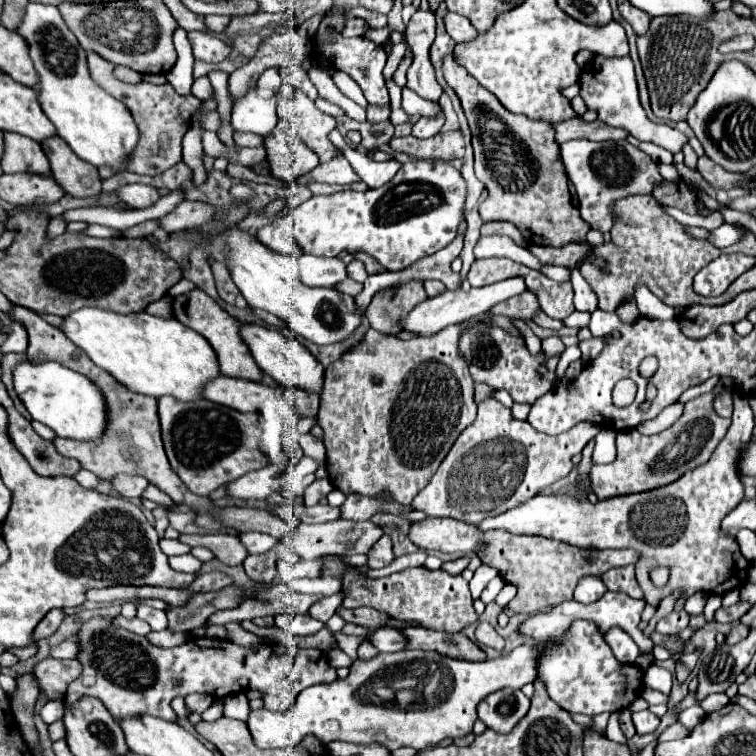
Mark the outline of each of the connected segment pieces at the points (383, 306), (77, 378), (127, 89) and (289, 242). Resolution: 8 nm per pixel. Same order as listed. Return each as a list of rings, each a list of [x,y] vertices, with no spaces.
[[[410,281],[406,285],[398,285],[390,289],[388,293],[376,295],[372,303],[368,305],[368,321],[372,329],[384,333],[384,335],[398,335],[400,321],[416,303],[420,303],[426,297],[422,281]]]
[[[56,361],[46,363],[20,363],[14,369],[14,389],[34,421],[40,421],[56,431],[58,437],[74,441],[96,441],[108,425],[106,399],[98,385],[88,377],[62,367]]]
[[[88,53],[88,69],[90,69],[92,79],[104,91],[108,91],[112,97],[120,99],[130,109],[130,113],[132,113],[132,117],[140,129],[140,143],[138,143],[130,163],[126,165],[126,171],[140,173],[140,175],[158,175],[158,173],[164,173],[166,169],[174,167],[178,161],[182,161],[182,137],[190,127],[192,115],[200,107],[198,97],[194,97],[192,93],[176,95],[176,89],[170,83],[164,83],[164,85],[152,85],[152,83],[130,85],[130,83],[118,81],[112,75],[114,65],[96,53]]]
[[[282,215],[282,217],[274,219],[272,223],[268,223],[266,227],[258,229],[256,239],[264,247],[268,247],[276,253],[284,253],[294,259],[298,259],[302,255],[302,251],[296,247],[294,239],[292,239],[292,217],[290,215]]]

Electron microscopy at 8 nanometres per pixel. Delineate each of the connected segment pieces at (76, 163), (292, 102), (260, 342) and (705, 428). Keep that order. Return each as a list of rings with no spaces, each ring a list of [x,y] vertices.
[[[52,137],[42,143],[50,159],[54,181],[72,197],[96,197],[102,191],[102,179],[90,163],[82,163],[76,153],[60,139]]]
[[[286,83],[280,85],[280,91],[276,91],[276,95],[280,97],[278,117],[298,123],[302,141],[320,155],[320,161],[332,159],[338,153],[338,149],[328,139],[328,133],[336,129],[336,119],[318,111],[314,101],[310,101],[306,93],[292,89]]]
[[[242,323],[240,335],[248,343],[258,367],[262,367],[262,371],[270,375],[280,387],[284,389],[294,387],[310,395],[320,395],[320,391],[324,389],[324,367],[302,343],[298,343],[296,339],[284,337],[280,331],[258,327],[258,325],[248,325],[248,323]]]
[[[714,391],[688,401],[684,405],[682,417],[662,433],[640,435],[636,429],[618,431],[616,459],[608,465],[596,465],[590,469],[590,487],[598,495],[598,499],[648,491],[666,485],[676,481],[684,471],[706,463],[730,427],[730,419],[714,413],[712,399]]]

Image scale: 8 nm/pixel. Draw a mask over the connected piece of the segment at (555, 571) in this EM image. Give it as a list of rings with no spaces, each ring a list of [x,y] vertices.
[[[428,517],[418,521],[410,529],[410,541],[426,551],[440,553],[474,553],[488,567],[498,569],[500,577],[506,585],[514,585],[516,597],[506,605],[506,609],[514,613],[534,615],[538,611],[546,611],[556,607],[562,601],[572,599],[572,591],[580,577],[584,575],[602,575],[612,567],[634,565],[638,561],[638,553],[632,549],[604,549],[590,551],[582,547],[574,547],[568,543],[560,543],[556,539],[544,539],[538,535],[512,535],[508,531],[480,531],[478,525],[464,523],[460,519],[450,517]]]

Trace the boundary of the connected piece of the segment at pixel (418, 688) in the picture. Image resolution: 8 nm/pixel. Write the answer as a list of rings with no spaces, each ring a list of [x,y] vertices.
[[[524,643],[510,655],[482,663],[448,659],[434,651],[378,653],[368,661],[356,659],[346,679],[304,689],[288,713],[258,709],[250,713],[246,723],[262,749],[292,749],[306,735],[314,735],[324,745],[332,741],[354,745],[380,743],[388,751],[400,747],[422,751],[444,739],[470,735],[478,703],[494,691],[520,689],[532,683],[536,679],[536,659],[534,643]]]

